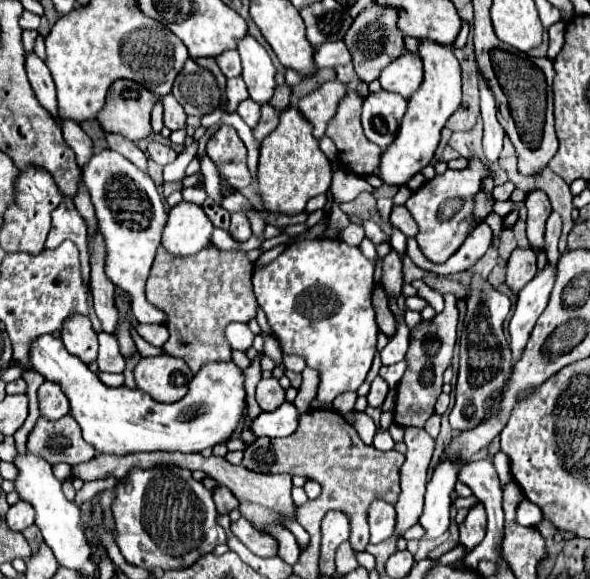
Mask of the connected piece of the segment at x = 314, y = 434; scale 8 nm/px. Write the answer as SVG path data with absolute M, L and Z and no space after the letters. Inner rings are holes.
M310 410L306 414L302 414L302 422L298 426L298 430L292 436L286 438L256 438L254 444L250 444L244 450L244 460L242 466L246 466L252 472L260 472L260 474L298 474L304 476L308 480L316 480L322 486L322 494L316 500L308 500L302 508L296 510L296 520L304 526L304 530L310 534L310 542L318 544L318 534L320 534L320 520L324 518L324 514L328 510L342 510L348 518L350 518L350 544L356 552L364 552L368 546L368 526L366 526L366 506L370 506L370 502L374 498L382 498L390 504L396 504L398 494L400 494L400 466L404 462L404 456L396 450L390 452L380 452L374 446L366 446L358 432L342 418L342 414L338 412L330 412L330 410Z

